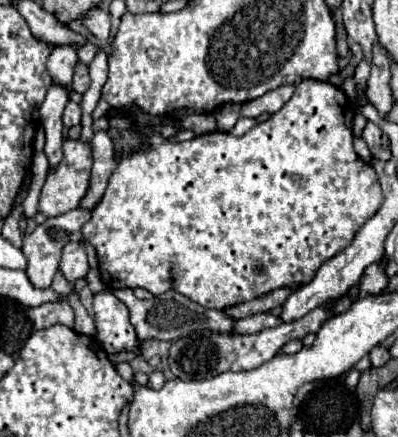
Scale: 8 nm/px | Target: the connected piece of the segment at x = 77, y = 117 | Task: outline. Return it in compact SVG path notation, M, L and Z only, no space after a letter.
M67 102L65 112L63 112L63 124L65 124L67 128L71 128L71 126L75 126L75 124L79 124L79 122L81 122L81 108L79 108L79 104Z

